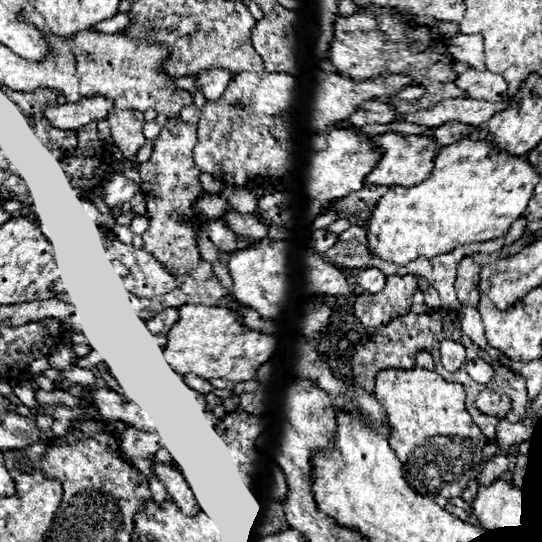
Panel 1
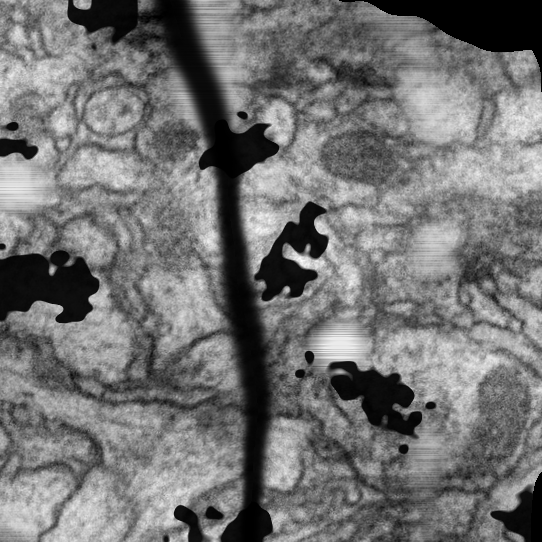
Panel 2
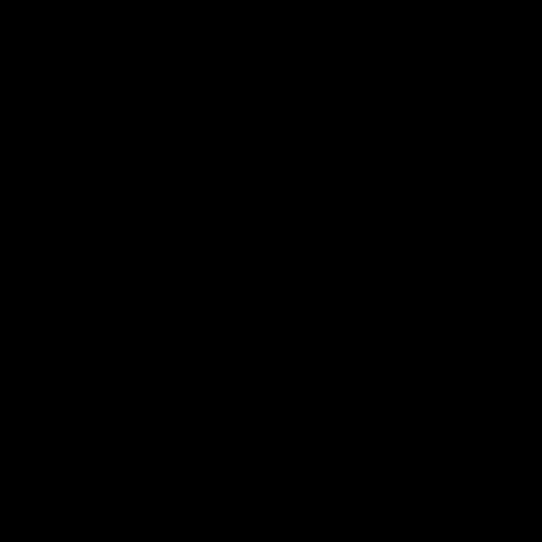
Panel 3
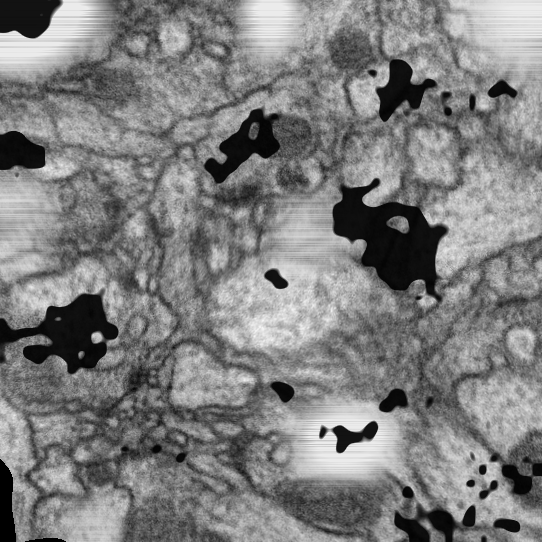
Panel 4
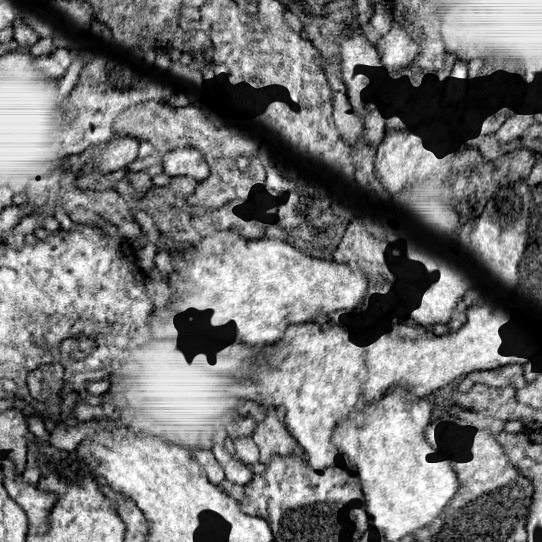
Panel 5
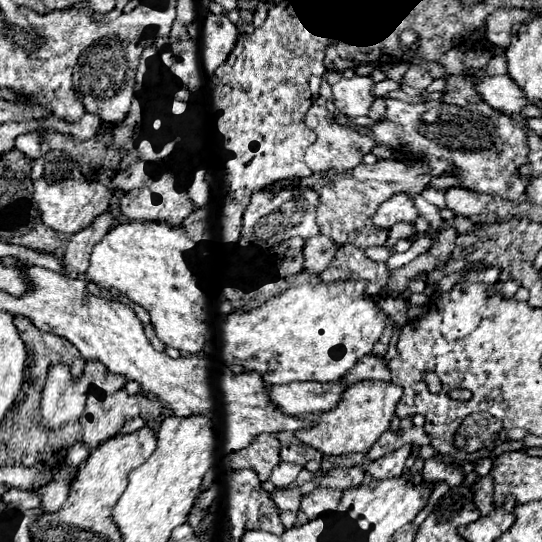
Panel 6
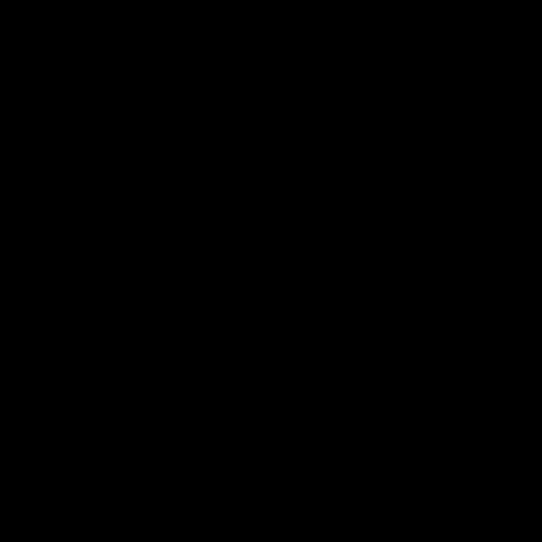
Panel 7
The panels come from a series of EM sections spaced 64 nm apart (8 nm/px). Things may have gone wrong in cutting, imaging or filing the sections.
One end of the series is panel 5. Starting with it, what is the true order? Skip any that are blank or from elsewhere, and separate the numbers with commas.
5, 6, 2, 4, 1

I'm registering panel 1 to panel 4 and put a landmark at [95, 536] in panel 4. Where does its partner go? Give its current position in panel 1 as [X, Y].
[19, 527]

